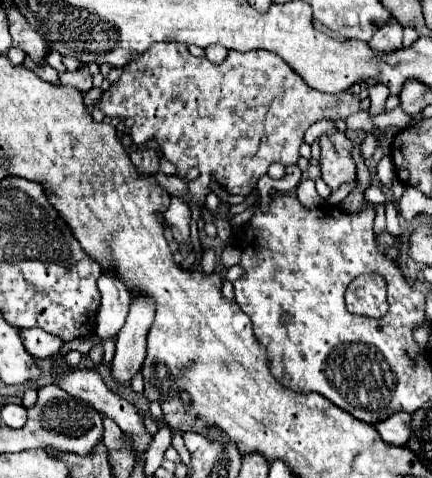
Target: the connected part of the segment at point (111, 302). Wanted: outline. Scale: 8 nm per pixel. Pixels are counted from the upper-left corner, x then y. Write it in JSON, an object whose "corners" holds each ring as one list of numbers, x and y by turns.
{"corners":[[103,273,99,279,99,291,101,291,101,307,97,313,97,327,95,333,103,341,115,339,119,329,125,323,131,295,125,289,125,285,113,275,113,273]]}

